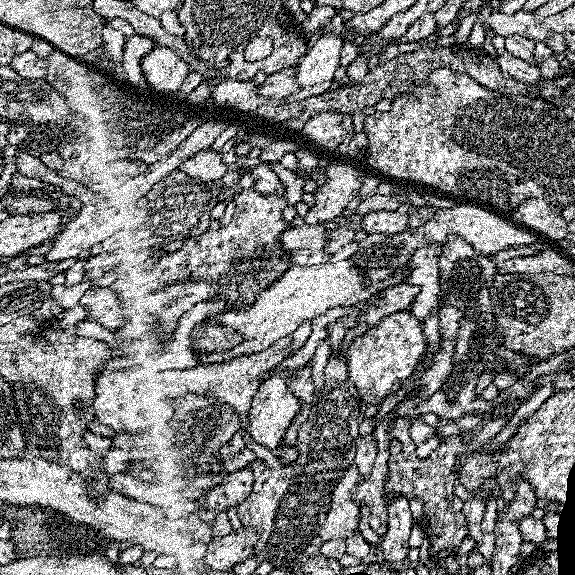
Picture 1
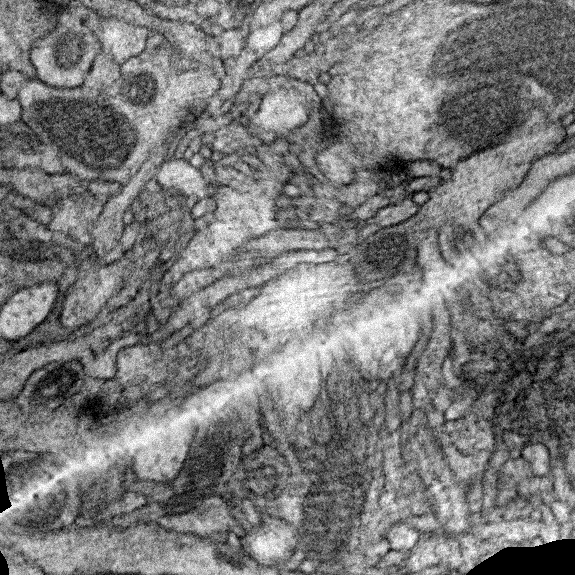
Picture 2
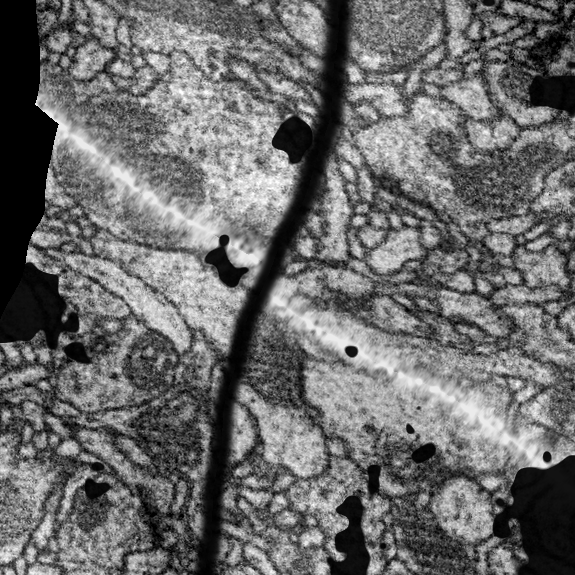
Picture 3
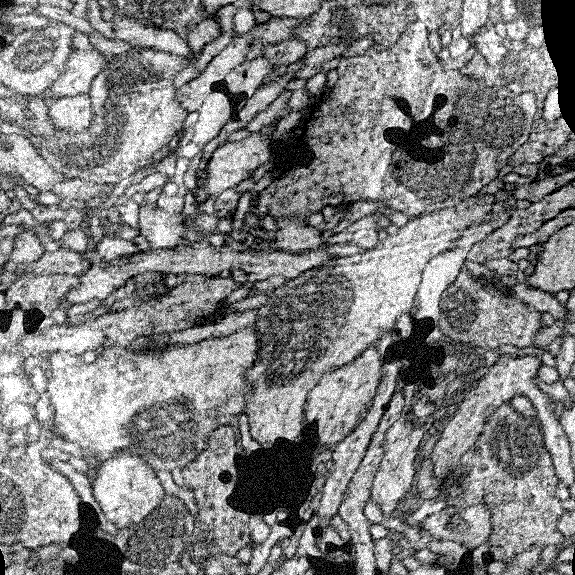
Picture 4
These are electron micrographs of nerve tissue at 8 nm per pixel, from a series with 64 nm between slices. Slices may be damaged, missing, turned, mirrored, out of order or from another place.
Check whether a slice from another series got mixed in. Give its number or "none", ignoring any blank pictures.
none

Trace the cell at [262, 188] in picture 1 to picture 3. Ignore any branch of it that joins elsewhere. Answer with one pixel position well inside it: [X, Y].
[370, 236]

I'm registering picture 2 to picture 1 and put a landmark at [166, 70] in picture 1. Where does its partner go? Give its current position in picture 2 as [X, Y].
[127, 37]

